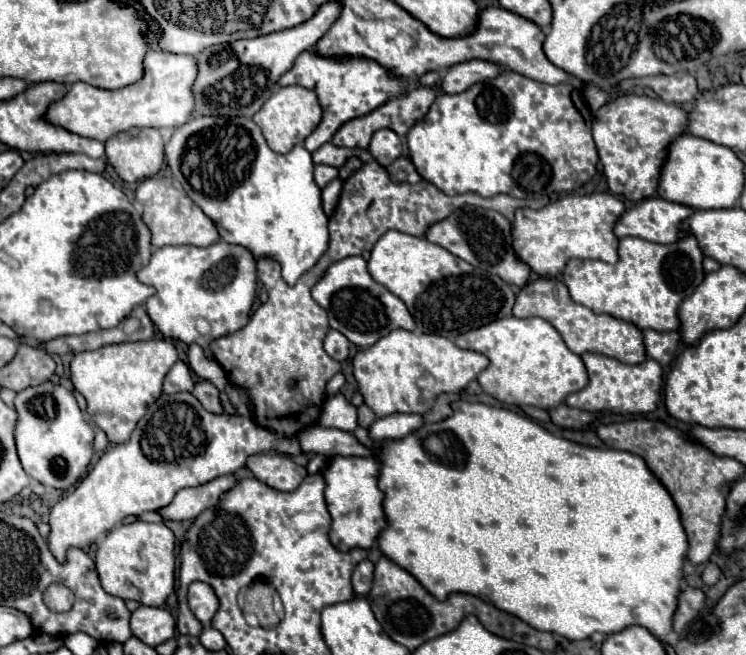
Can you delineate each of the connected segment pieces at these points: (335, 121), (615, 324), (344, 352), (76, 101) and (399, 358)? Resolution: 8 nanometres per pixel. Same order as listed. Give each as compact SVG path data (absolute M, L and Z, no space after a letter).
M316 49L312 51L304 51L294 67L282 75L280 85L302 85L306 89L312 89L318 95L318 101L322 105L323 117L316 129L312 131L312 135L304 141L304 147L308 151L316 151L320 145L324 145L326 141L332 139L332 135L346 123L352 121L354 117L362 117L372 113L374 109L378 109L380 105L384 105L386 101L400 97L406 93L406 87L402 83L400 77L392 75L386 67L382 67L378 61L374 59L366 59L366 57L324 57L318 55Z
M536 279L530 281L524 289L520 289L514 305L516 317L542 317L550 321L556 331L562 335L564 343L570 351L576 355L582 355L586 351L608 355L612 359L618 359L622 363L644 363L648 359L646 347L644 347L644 335L642 331L624 319L616 319L612 315L596 315L588 307L574 303L568 287L562 279Z
M330 329L326 339L324 339L324 349L336 361L344 361L348 357L348 353L350 353L350 341L340 331Z
M150 49L144 57L144 75L140 81L108 91L84 81L70 85L68 93L48 107L46 119L70 133L108 141L112 135L132 127L180 127L192 117L192 83L196 81L196 57L174 55L160 49Z
M396 329L372 347L358 351L352 363L364 403L376 417L392 413L426 413L434 407L438 395L462 391L488 367L488 359L482 353L460 349L450 339L434 333L417 335L404 329Z

